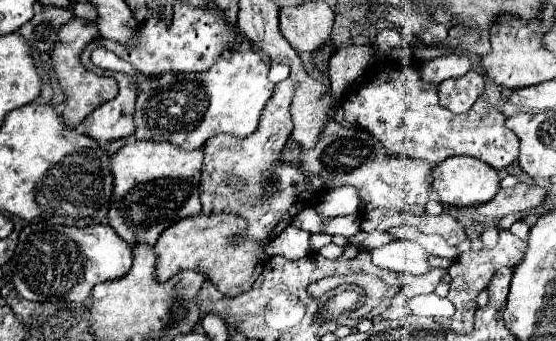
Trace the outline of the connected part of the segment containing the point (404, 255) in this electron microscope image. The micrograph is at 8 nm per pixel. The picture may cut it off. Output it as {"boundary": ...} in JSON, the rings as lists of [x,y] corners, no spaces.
{"boundary":[[[393,240],[371,250],[373,264],[391,272],[409,272],[413,276],[423,276],[431,270],[429,254],[417,242]]]}

